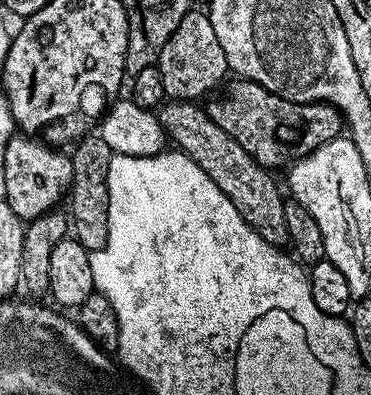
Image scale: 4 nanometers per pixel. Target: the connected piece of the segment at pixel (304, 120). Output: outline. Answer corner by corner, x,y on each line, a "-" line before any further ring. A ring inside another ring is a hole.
235,80
227,95
217,99
212,106
208,105
206,111
217,128
229,132
229,136
233,136
257,164
268,168
286,167
292,160
301,159
329,144
345,130
343,113
330,103
295,103
267,91
259,83
246,80

